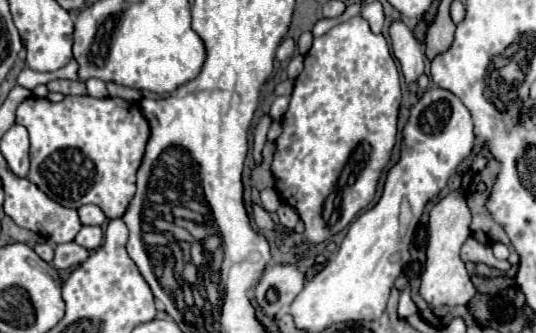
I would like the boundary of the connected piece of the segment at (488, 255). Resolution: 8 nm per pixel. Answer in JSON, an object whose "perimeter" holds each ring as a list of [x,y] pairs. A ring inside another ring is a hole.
{"perimeter":[[[469,237],[465,241],[465,245],[461,247],[461,259],[463,261],[475,261],[475,263],[485,263],[489,267],[495,267],[499,271],[507,271],[511,265],[509,261],[499,261],[493,253],[489,245],[481,245],[475,237]]]}

